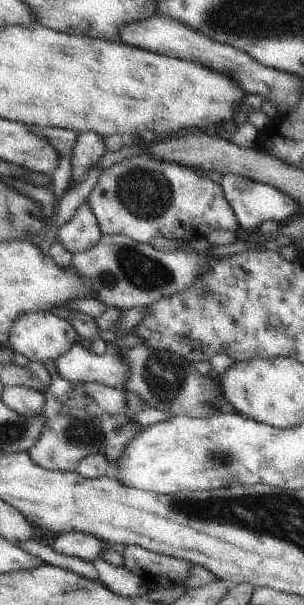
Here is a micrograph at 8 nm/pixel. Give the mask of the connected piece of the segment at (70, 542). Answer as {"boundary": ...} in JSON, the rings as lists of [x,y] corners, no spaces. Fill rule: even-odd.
{"boundary":[[[71,531],[71,533],[59,535],[50,546],[59,553],[80,557],[81,559],[85,559],[85,561],[92,562],[96,557],[101,555],[103,542],[101,539],[95,539],[93,535]]]}

